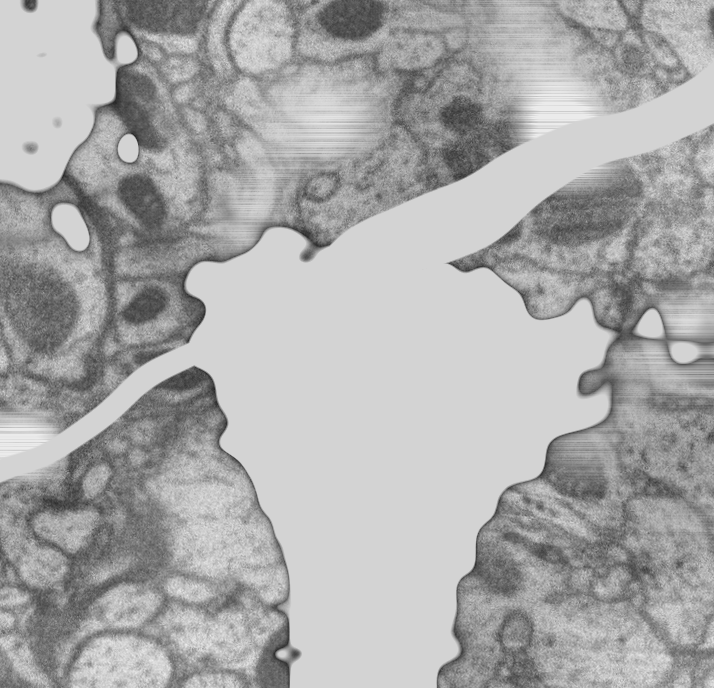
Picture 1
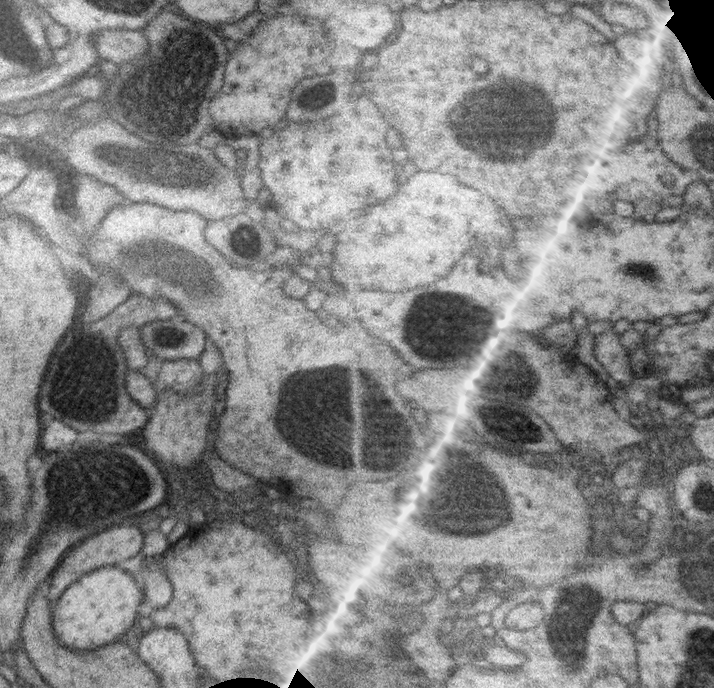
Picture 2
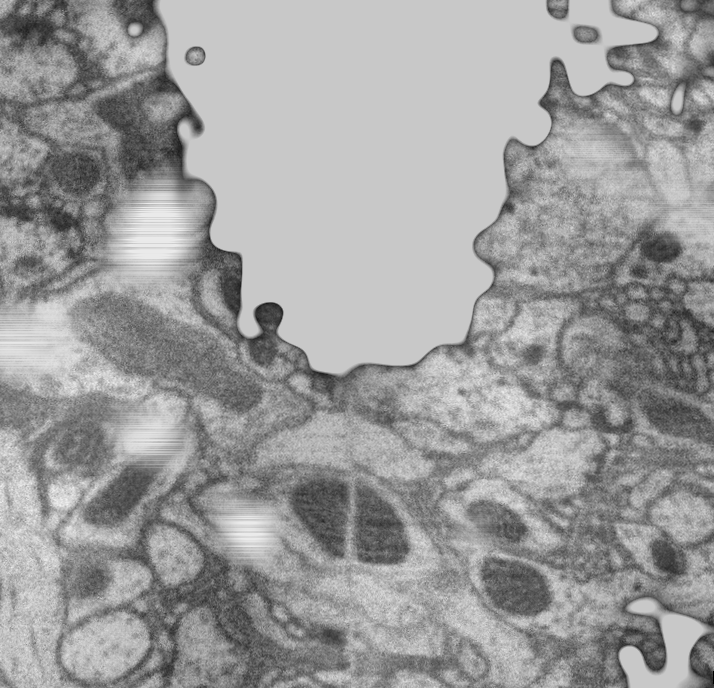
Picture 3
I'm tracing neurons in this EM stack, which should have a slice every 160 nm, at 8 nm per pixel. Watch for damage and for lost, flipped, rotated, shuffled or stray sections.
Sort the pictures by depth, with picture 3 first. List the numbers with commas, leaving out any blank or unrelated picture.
3, 2, 1

